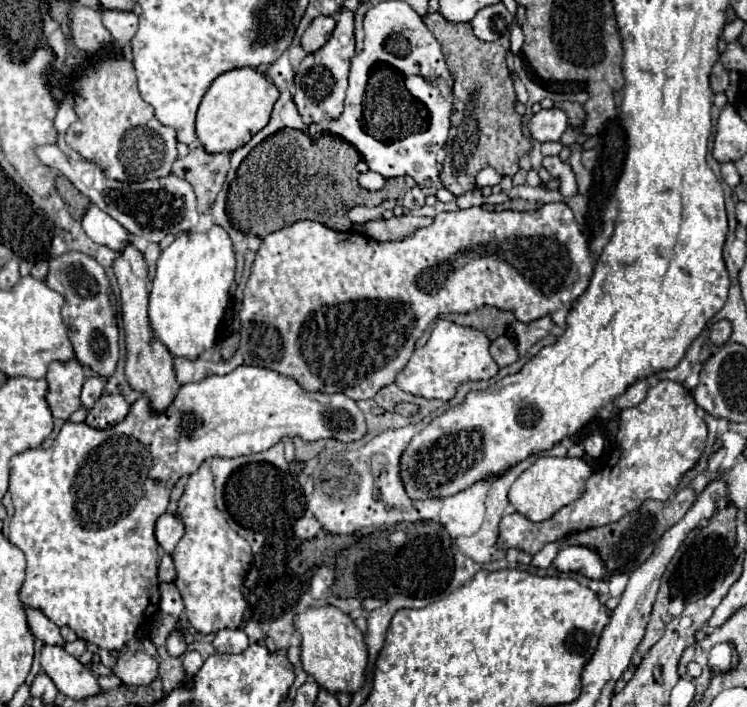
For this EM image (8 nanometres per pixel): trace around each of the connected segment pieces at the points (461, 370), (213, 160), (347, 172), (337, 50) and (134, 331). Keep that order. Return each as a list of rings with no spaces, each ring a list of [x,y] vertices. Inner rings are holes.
[[[442,318],[436,322],[426,346],[416,350],[414,356],[410,358],[410,364],[398,374],[396,386],[414,396],[440,398],[448,402],[456,396],[460,384],[490,380],[498,374],[498,364],[488,354],[488,346],[490,342],[482,332],[468,326],[458,326]]]
[[[198,144],[188,152],[186,158],[178,158],[174,162],[172,174],[192,184],[198,198],[198,210],[202,214],[208,214],[216,202],[218,192],[226,184],[228,170],[230,170],[228,152],[210,154],[204,150],[202,144]]]
[[[288,128],[280,130],[268,136],[264,142],[260,142],[240,164],[236,172],[236,180],[230,184],[226,214],[234,228],[238,228],[244,234],[254,234],[262,238],[268,236],[270,232],[292,226],[298,220],[314,220],[332,230],[348,232],[352,228],[352,222],[348,220],[348,212],[354,206],[380,206],[384,200],[403,199],[405,193],[416,186],[416,182],[407,176],[388,179],[382,190],[370,192],[358,184],[358,170],[356,170],[358,162],[360,162],[360,154],[356,152],[356,148],[346,144],[338,136],[324,134],[316,144],[312,144],[304,132],[288,130]]]
[[[342,10],[336,30],[328,44],[324,44],[318,52],[308,54],[296,70],[296,90],[294,90],[294,104],[302,116],[306,126],[320,124],[322,120],[338,120],[344,112],[344,96],[348,88],[348,74],[350,74],[350,60],[354,58],[354,12]]]
[[[126,246],[124,252],[114,262],[114,274],[118,278],[120,296],[122,296],[122,320],[126,330],[126,378],[130,386],[150,398],[150,404],[156,412],[162,412],[174,400],[180,384],[176,382],[172,356],[154,336],[148,318],[148,270],[142,254],[134,246]]]

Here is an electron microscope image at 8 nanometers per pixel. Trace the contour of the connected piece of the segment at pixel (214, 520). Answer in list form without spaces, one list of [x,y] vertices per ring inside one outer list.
[[[204,462],[198,472],[188,478],[186,490],[178,504],[178,518],[184,522],[186,532],[172,552],[172,560],[176,566],[174,584],[178,586],[186,604],[184,614],[192,628],[200,634],[238,628],[246,610],[242,584],[252,566],[254,554],[250,550],[250,544],[234,530],[230,530],[226,518],[216,508],[214,476],[208,462]]]

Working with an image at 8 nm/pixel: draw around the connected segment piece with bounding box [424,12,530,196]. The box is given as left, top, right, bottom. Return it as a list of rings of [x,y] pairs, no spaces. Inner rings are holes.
[[[438,12],[428,14],[424,18],[424,24],[434,34],[434,38],[440,42],[444,60],[446,60],[448,70],[454,80],[454,98],[452,98],[452,116],[450,116],[452,128],[450,128],[448,142],[446,142],[444,168],[440,172],[440,180],[442,180],[444,188],[450,190],[454,196],[462,196],[466,192],[472,192],[476,186],[474,176],[486,166],[492,166],[502,176],[514,176],[520,170],[520,166],[518,166],[520,156],[530,152],[530,140],[524,138],[522,116],[516,114],[516,110],[514,110],[516,108],[516,92],[514,92],[514,84],[512,84],[512,78],[506,68],[510,38],[502,36],[496,42],[482,42],[472,34],[470,24],[446,22]]]

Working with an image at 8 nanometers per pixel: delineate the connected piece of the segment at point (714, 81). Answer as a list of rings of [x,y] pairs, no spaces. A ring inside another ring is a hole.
[[[718,60],[710,72],[710,86],[712,86],[712,92],[718,94],[718,92],[726,92],[726,88],[730,86],[730,78],[728,78],[728,70],[724,68],[724,64]]]

